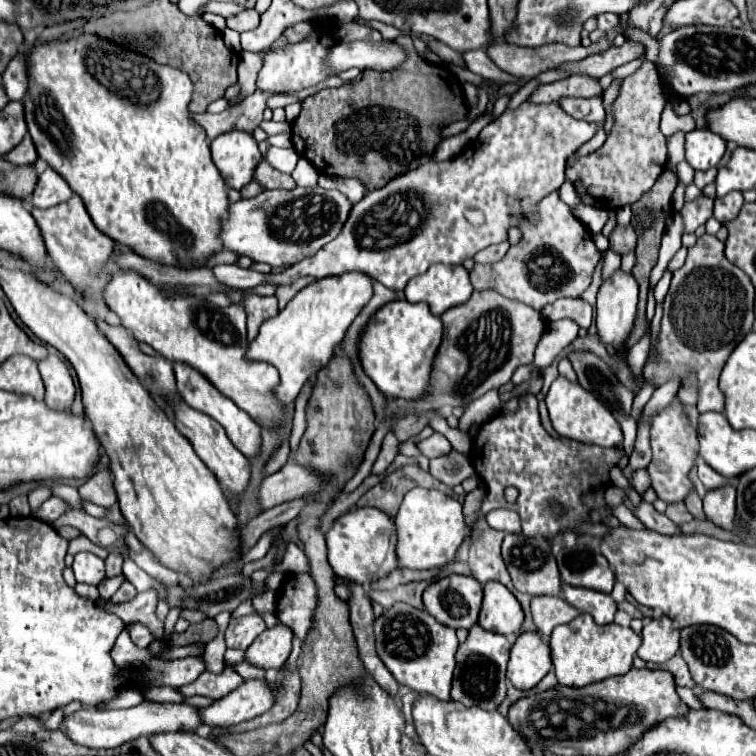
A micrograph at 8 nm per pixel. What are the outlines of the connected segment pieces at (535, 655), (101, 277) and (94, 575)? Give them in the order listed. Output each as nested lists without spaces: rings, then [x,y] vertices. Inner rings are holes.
[[[524,631],[510,649],[508,679],[518,689],[532,689],[552,669],[550,647],[538,631]]]
[[[72,195],[68,201],[60,203],[58,207],[38,209],[28,203],[28,209],[40,227],[48,257],[52,259],[56,269],[70,281],[70,285],[76,289],[78,295],[86,295],[86,291],[90,291],[96,297],[100,297],[100,293],[110,277],[110,271],[104,267],[104,263],[110,257],[110,253],[114,251],[114,247],[118,245],[118,241],[110,239],[94,225],[94,221],[90,219],[88,211],[78,195]]]
[[[76,553],[72,569],[74,569],[76,581],[88,583],[88,585],[98,585],[106,577],[104,561],[94,553]]]

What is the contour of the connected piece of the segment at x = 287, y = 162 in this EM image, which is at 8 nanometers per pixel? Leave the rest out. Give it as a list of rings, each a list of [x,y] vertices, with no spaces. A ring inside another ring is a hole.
[[[270,147],[266,157],[264,157],[272,167],[276,167],[282,173],[292,173],[300,155],[290,147],[290,149],[280,149],[280,147]]]

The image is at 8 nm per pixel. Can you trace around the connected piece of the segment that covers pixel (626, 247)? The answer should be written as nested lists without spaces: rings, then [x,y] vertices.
[[[616,227],[610,235],[610,247],[614,251],[618,251],[620,255],[626,255],[630,251],[634,251],[636,247],[636,233],[632,231],[632,227]]]

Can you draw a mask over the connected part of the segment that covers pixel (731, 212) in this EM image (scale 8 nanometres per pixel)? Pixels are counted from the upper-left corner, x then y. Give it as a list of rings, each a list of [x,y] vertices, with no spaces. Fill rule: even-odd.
[[[732,191],[724,197],[718,197],[716,203],[714,203],[714,217],[720,223],[730,223],[730,221],[736,219],[742,203],[744,203],[744,199],[742,199],[740,191]]]

